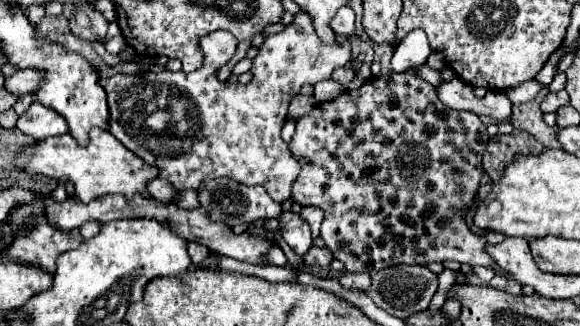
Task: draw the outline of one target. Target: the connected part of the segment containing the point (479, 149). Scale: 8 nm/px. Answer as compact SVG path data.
M408 69L404 73L390 73L390 75L382 75L382 77L372 77L368 79L362 87L354 89L354 91L344 91L342 95L338 95L332 101L326 103L318 103L308 115L300 117L296 121L296 133L290 141L290 151L294 153L294 157L298 159L298 163L302 165L302 171L298 175L298 179L294 181L292 187L292 199L298 201L300 205L314 205L324 209L324 223L322 223L322 239L326 243L326 247L334 253L334 257L338 261L344 263L346 271L350 273L360 273L360 271L380 271L384 267L392 267L392 265L400 265L400 263L408 263L408 265L428 265L434 261L458 261L458 263L470 263L470 265L484 265L484 267L492 267L496 273L512 279L508 273L504 273L484 251L486 247L486 239L474 235L466 221L464 221L464 209L468 205L472 205L472 201L476 199L484 169L482 169L482 155L486 151L488 145L488 131L486 125L480 121L478 115L470 113L470 111L454 111L448 109L438 97L436 97L436 87L426 83L420 73L416 69Z

